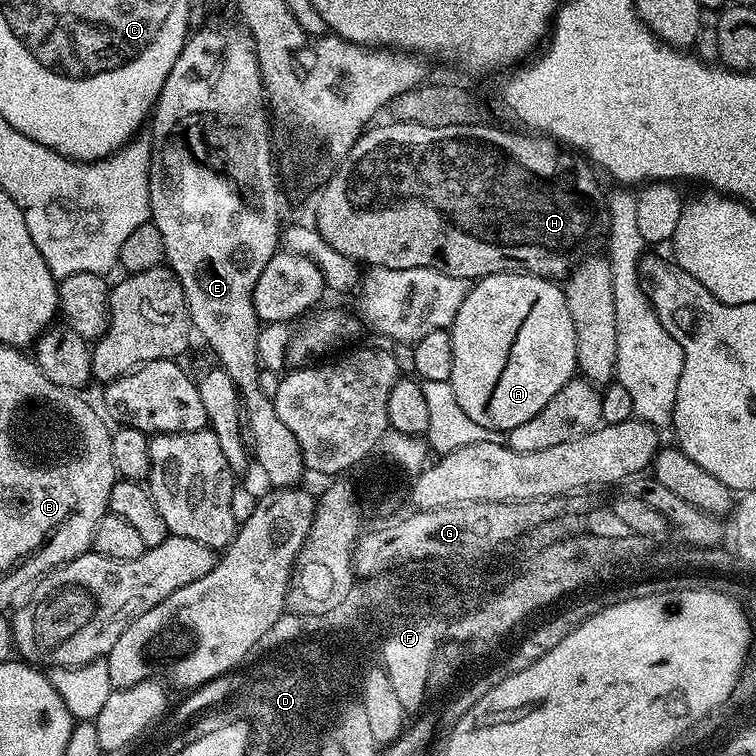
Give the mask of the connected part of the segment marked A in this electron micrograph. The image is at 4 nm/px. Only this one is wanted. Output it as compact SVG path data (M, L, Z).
M527 272L483 276L469 287L450 331L454 396L471 421L490 430L506 434L514 430L514 426L530 422L530 418L577 375L574 318L570 318L570 306L566 306L563 287L543 276Z

